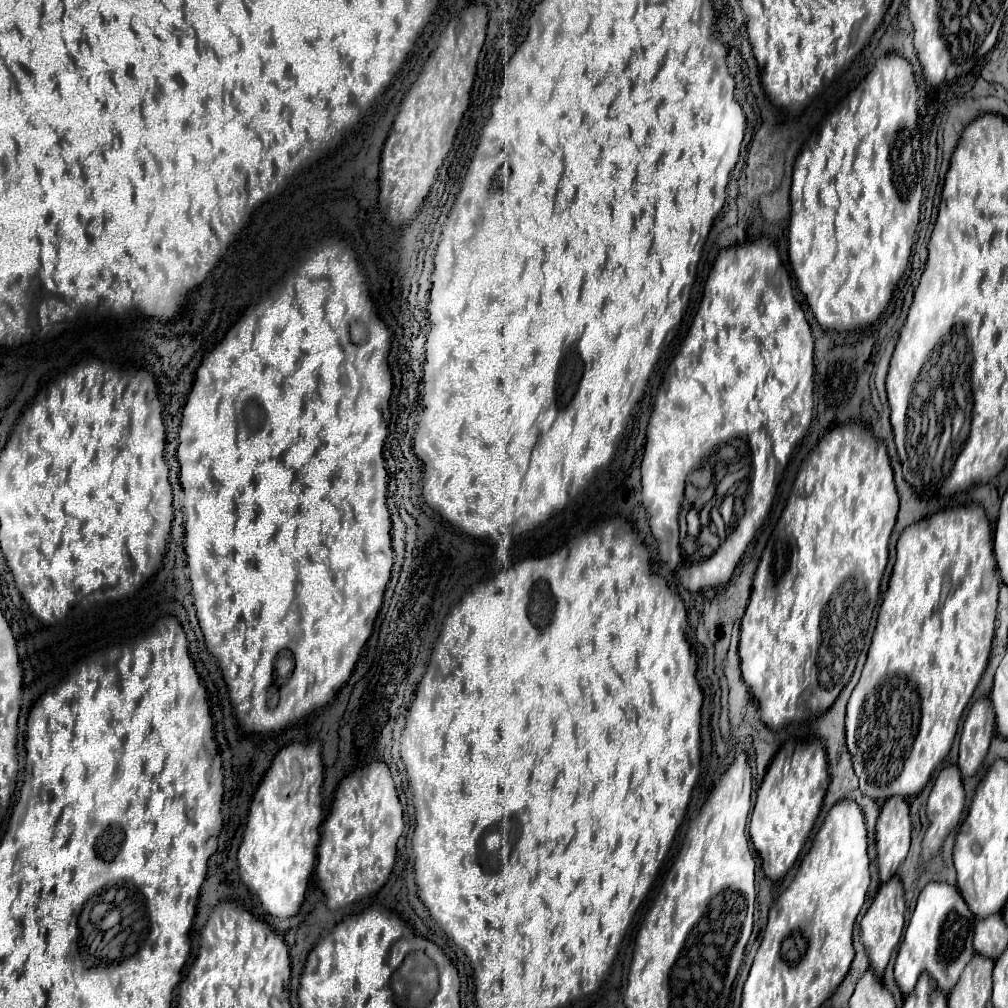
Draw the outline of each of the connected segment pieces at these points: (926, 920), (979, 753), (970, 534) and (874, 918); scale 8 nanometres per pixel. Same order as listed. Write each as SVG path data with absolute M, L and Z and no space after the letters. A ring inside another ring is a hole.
M946 882L926 884L918 896L916 910L904 932L898 958L894 964L894 978L902 994L910 994L914 990L922 972L930 974L930 978L944 994L950 994L954 984L960 980L962 970L976 954L972 938L974 938L974 914L962 900L958 888Z
M980 698L972 704L960 736L958 766L964 778L974 776L978 772L988 754L988 746L994 734L996 734L996 720L990 698Z
M974 504L974 506L960 506L960 508L950 508L950 510L942 510L934 516L928 516L916 524L910 524L902 534L900 540L896 544L898 556L896 556L896 564L894 564L894 572L890 578L890 586L888 592L884 594L884 602L880 606L880 614L878 614L878 622L876 622L876 630L872 636L872 644L868 650L868 660L866 666L862 670L860 682L854 688L850 702L848 702L848 712L846 712L846 742L848 742L848 752L852 756L854 762L854 772L860 778L860 790L864 796L874 798L876 802L886 802L890 796L906 796L912 798L916 794L920 794L924 790L924 786L930 782L934 770L938 768L938 764L948 756L954 736L958 732L958 724L962 718L964 708L968 706L984 670L988 664L988 656L990 656L990 646L992 646L992 638L994 638L994 630L996 630L996 606L998 606L998 586L1000 586L1000 578L998 578L998 568L996 568L996 558L994 558L994 550L992 550L992 528L990 522L984 514L984 508ZM946 576L954 578L954 598L952 602L942 602L942 578Z
M898 876L890 878L890 882L882 884L872 906L868 908L868 912L864 914L864 918L860 920L860 936L862 936L862 944L868 952L870 958L870 966L874 968L874 974L878 978L884 976L884 970L890 962L890 956L894 952L894 948L900 942L902 930L904 930L904 912L906 912L906 904L904 904L904 890L902 890L902 882Z

